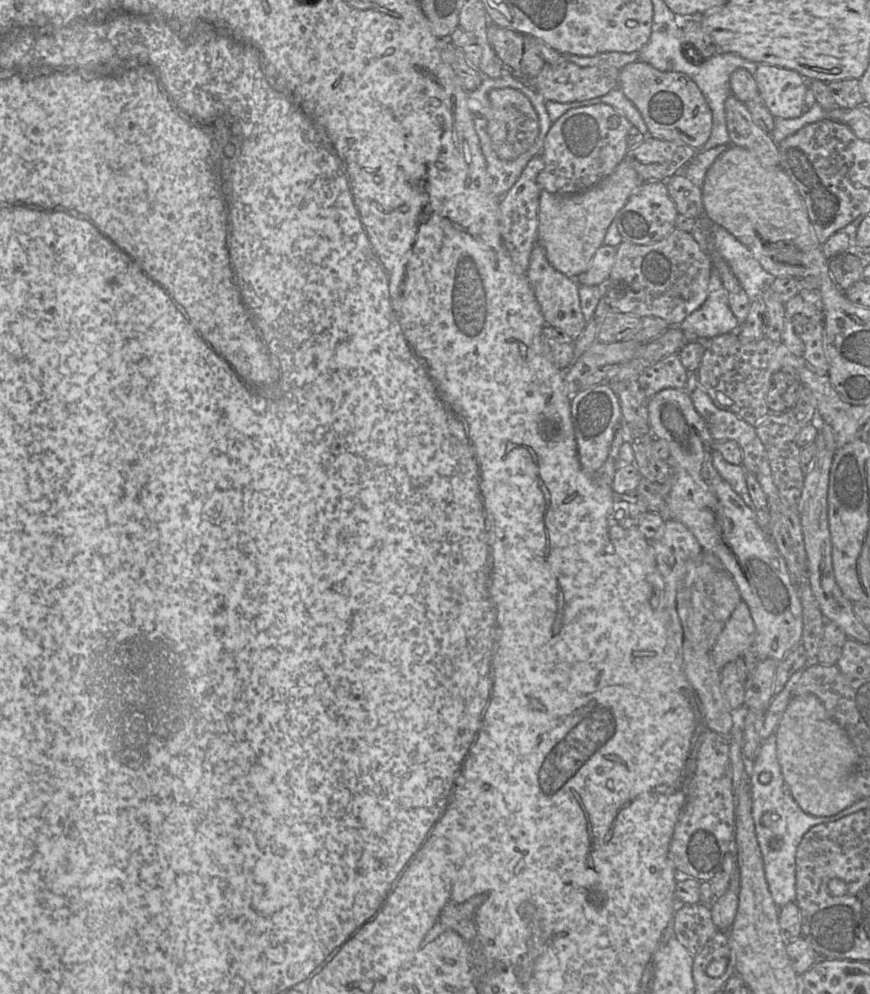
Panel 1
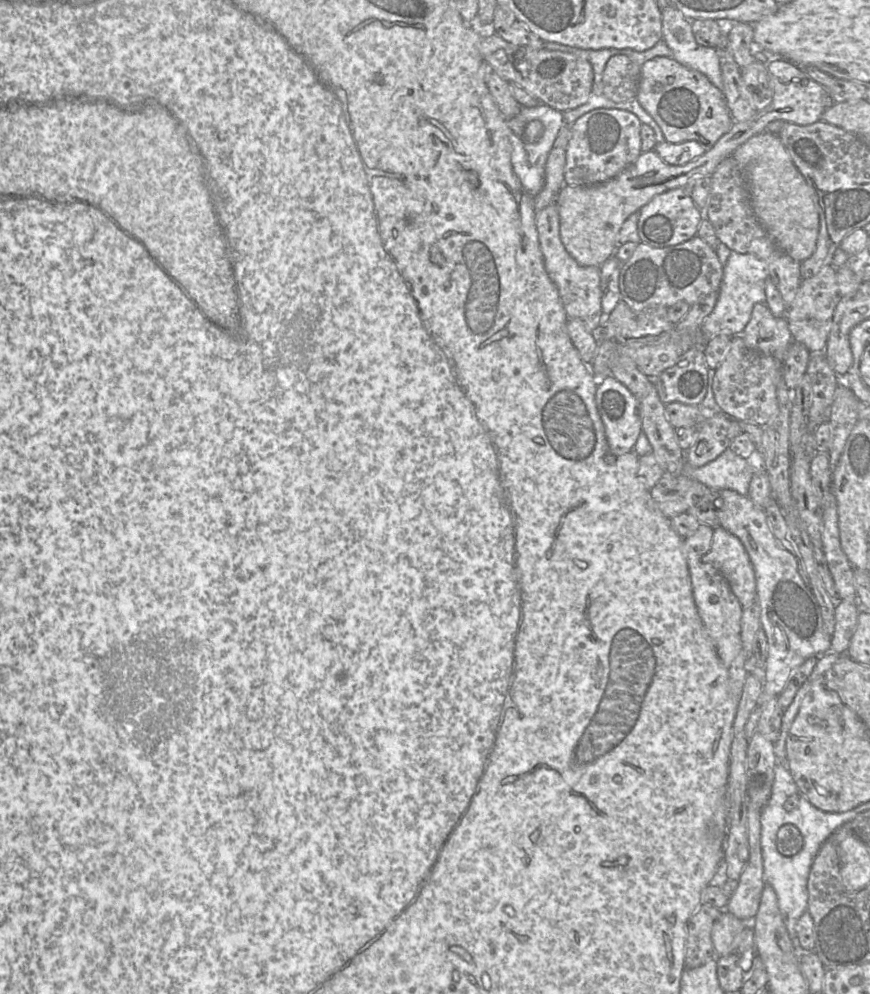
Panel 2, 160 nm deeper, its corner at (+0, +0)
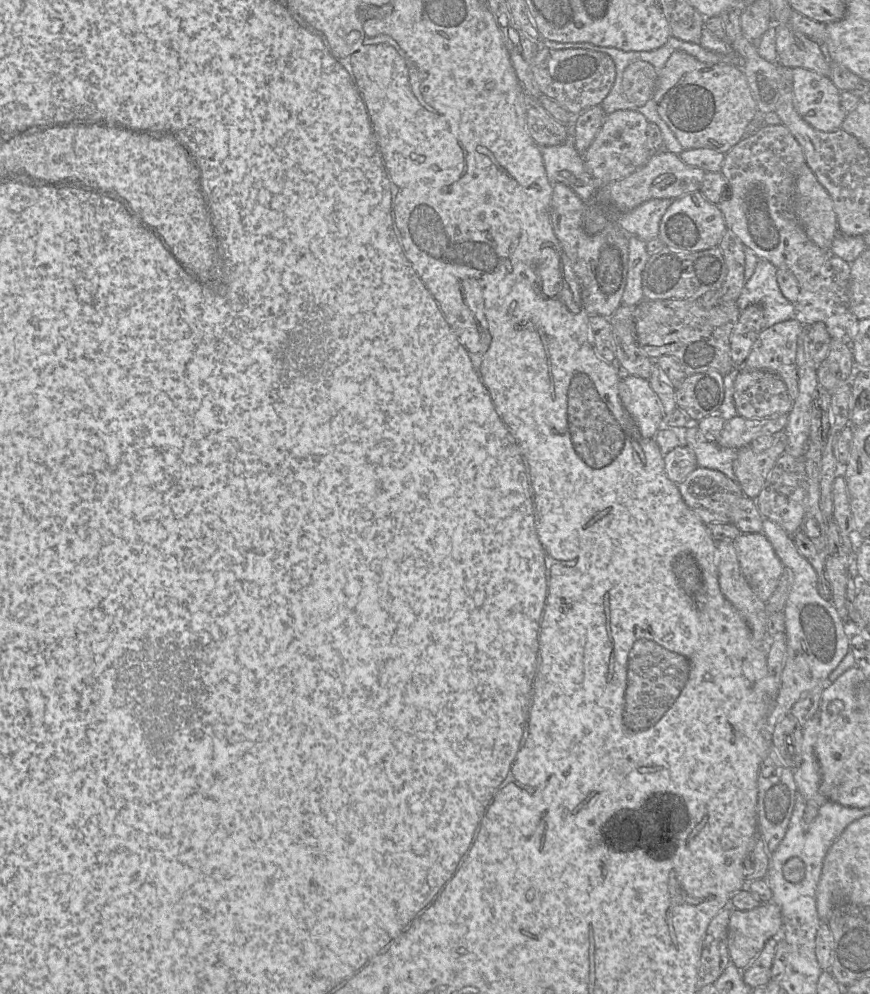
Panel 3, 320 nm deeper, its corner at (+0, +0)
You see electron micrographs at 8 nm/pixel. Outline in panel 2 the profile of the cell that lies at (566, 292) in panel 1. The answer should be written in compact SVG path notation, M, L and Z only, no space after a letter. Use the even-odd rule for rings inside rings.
M555 202L537 213L536 227L545 269L557 287L567 316L569 318L577 318L588 329L595 330L605 316L601 308L600 266L581 266L567 252L560 238L560 217Z

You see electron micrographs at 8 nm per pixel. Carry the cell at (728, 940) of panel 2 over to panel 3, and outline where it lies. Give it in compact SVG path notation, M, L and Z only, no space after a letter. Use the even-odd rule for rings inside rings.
M773 902L750 910L733 909L728 925L728 949L731 962L744 970L760 954L770 939L781 938L783 920Z

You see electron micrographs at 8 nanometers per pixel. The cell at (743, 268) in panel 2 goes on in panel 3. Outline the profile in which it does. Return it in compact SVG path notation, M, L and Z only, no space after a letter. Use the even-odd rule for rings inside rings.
M759 259L755 271L751 278L747 280L736 299L735 303L740 310L749 305L760 304L765 310L765 316L762 322L762 329L766 329L776 323L795 318L795 303L788 301L781 293L777 278L777 268L765 259Z

